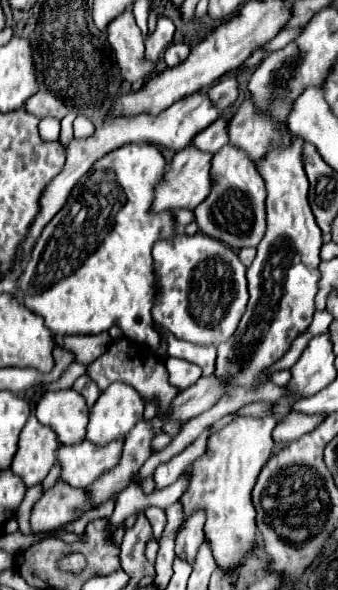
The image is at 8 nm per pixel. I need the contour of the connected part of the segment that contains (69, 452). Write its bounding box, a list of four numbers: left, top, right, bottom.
[59,437,125,487]

